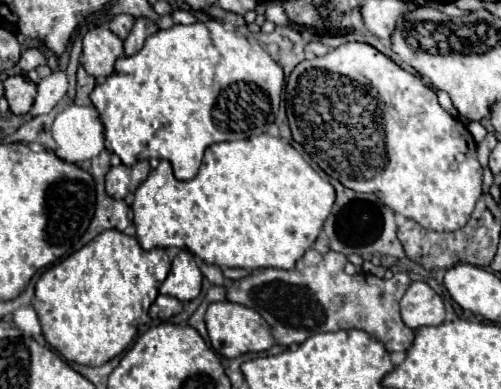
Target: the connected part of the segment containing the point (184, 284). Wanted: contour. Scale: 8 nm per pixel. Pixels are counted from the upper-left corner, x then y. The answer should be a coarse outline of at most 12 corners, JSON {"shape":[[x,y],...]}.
{"shape":[[188,250],[172,260],[160,294],[194,300],[202,290],[202,272]]}

